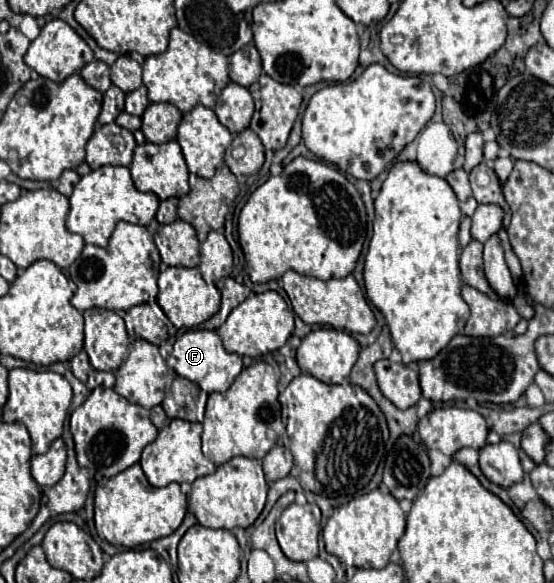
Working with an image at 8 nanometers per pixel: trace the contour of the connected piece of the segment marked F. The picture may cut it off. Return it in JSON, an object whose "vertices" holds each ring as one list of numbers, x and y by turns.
{"vertices":[[192,329,192,331,182,333,176,339,174,351,166,359,166,363,180,377,186,377,186,379,194,381,206,393,224,393,242,371,242,357,236,355,236,353,226,353,218,333,208,331,208,329,196,329,196,331]]}

